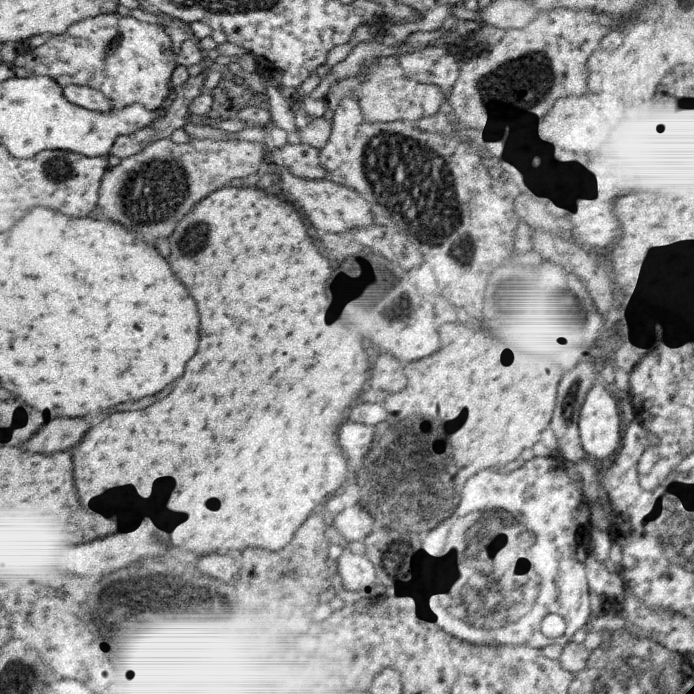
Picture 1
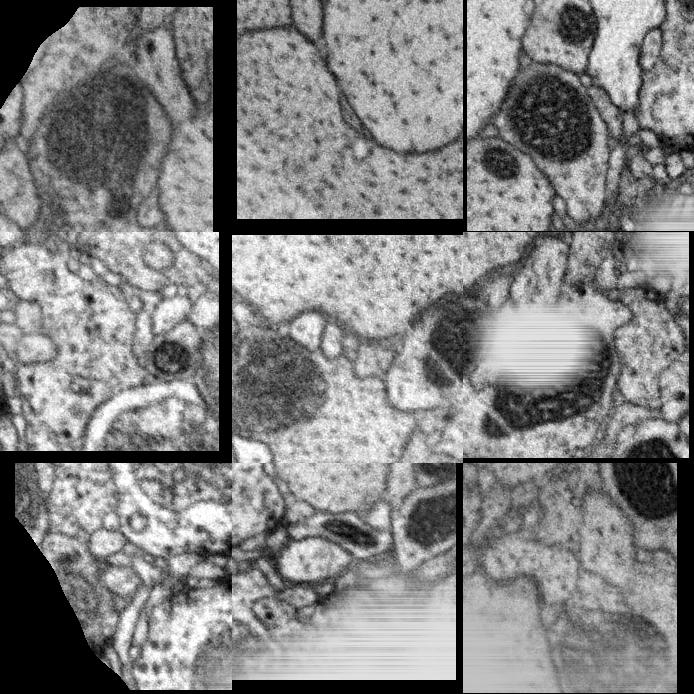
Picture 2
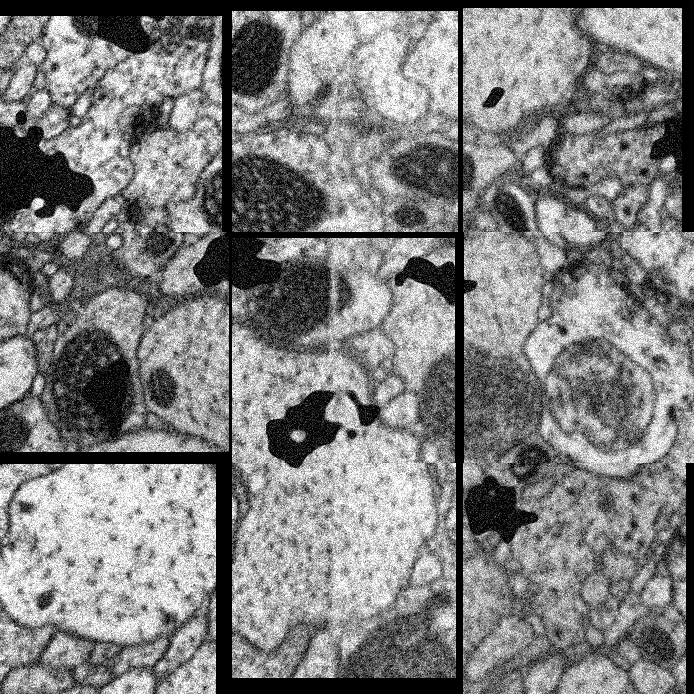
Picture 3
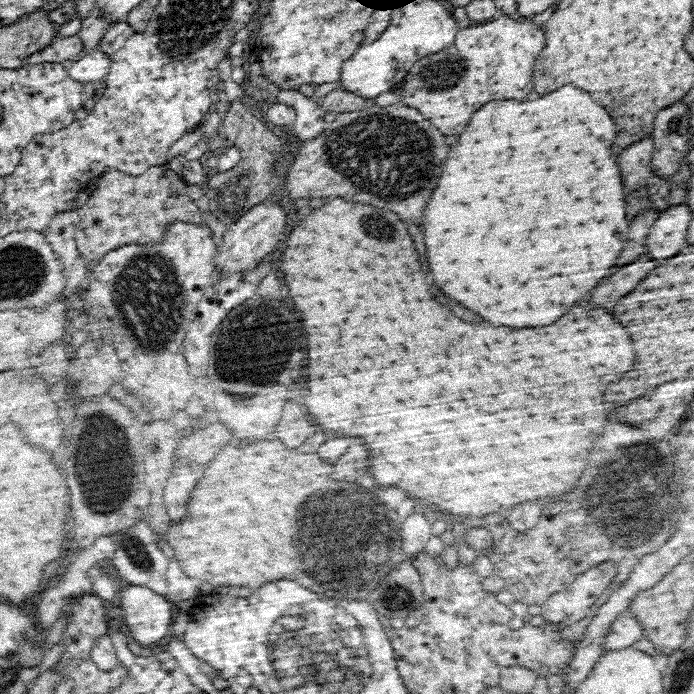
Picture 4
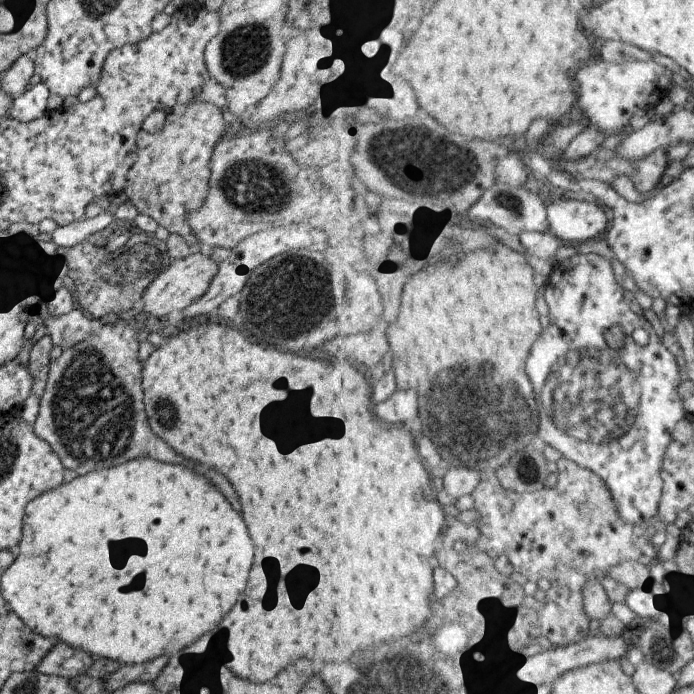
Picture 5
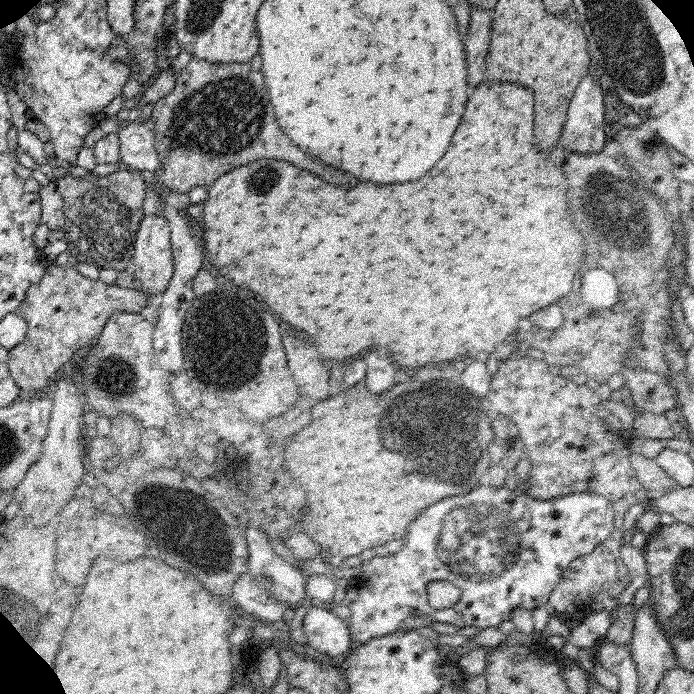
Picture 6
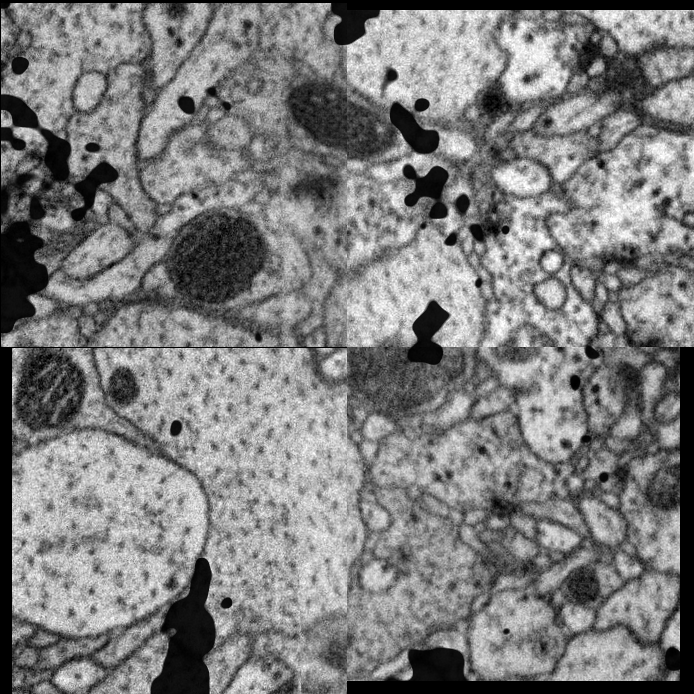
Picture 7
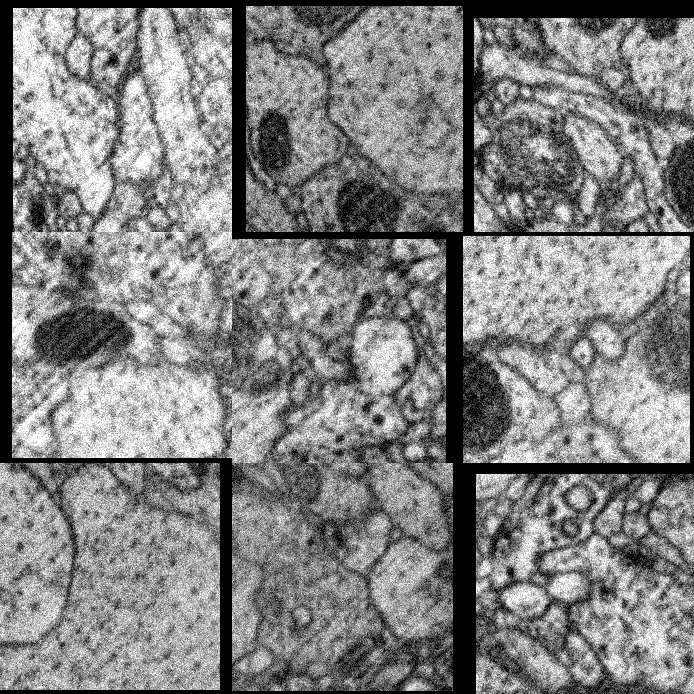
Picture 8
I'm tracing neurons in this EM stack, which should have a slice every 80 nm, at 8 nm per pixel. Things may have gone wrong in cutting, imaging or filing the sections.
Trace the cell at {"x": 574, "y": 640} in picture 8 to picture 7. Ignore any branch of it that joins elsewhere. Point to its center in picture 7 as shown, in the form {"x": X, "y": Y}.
{"x": 616, "y": 129}

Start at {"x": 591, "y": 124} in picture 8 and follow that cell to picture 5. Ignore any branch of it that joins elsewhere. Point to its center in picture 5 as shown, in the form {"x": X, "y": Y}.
{"x": 183, "y": 281}

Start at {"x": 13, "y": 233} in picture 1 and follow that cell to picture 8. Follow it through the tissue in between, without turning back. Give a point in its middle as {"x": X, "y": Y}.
{"x": 393, "y": 71}

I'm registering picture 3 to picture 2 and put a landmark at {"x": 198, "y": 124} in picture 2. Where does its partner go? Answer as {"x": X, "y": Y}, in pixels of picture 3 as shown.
{"x": 328, "y": 602}

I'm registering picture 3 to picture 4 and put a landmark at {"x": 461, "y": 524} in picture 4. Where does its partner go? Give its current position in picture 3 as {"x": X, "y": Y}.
{"x": 444, "y": 506}

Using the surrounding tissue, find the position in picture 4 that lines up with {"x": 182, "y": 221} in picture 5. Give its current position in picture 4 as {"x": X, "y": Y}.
{"x": 193, "y": 223}

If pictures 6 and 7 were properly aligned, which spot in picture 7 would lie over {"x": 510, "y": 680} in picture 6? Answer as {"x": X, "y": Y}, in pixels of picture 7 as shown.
{"x": 662, "y": 301}

